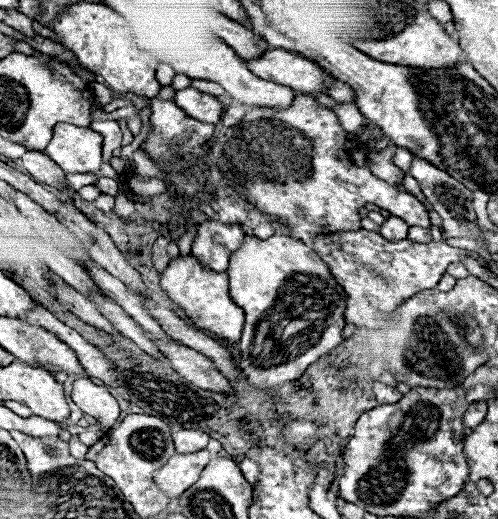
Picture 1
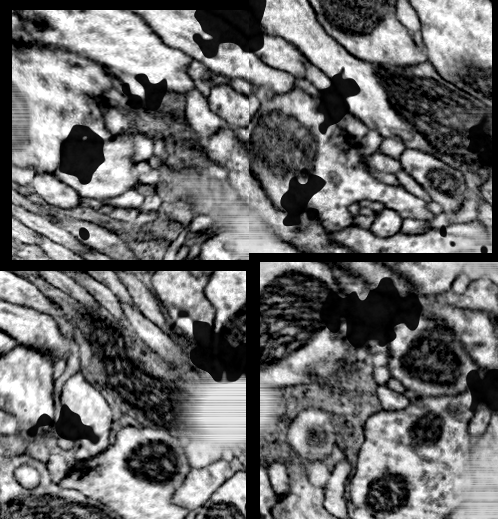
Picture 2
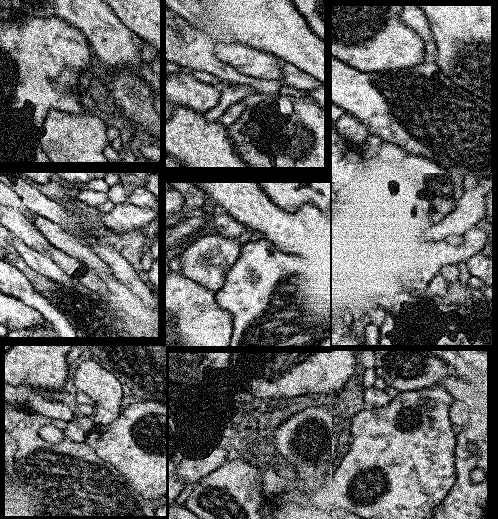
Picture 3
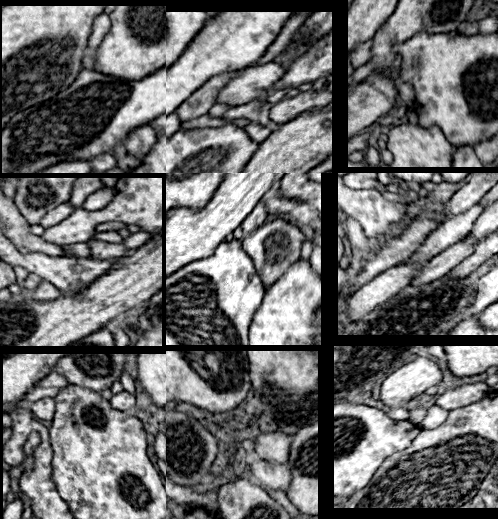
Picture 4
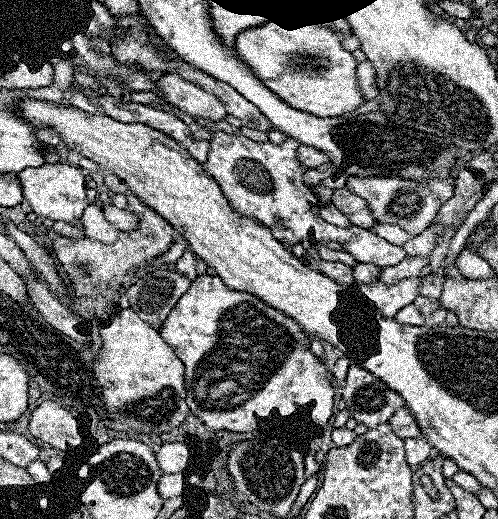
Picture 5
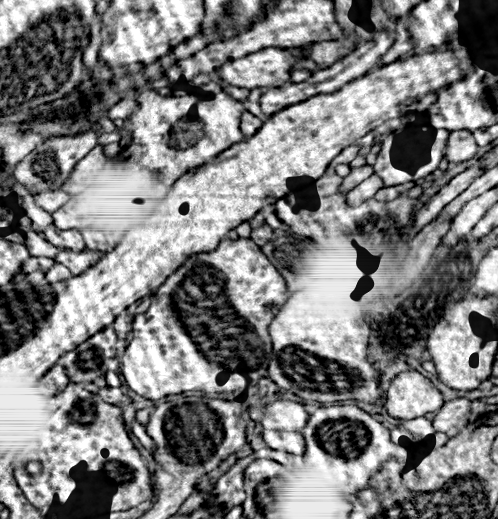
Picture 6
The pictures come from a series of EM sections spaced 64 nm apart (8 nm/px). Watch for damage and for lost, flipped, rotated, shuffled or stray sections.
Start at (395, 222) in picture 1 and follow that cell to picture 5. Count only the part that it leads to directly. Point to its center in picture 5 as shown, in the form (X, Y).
(341, 274)

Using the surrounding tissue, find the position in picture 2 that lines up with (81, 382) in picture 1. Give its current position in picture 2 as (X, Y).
(73, 380)

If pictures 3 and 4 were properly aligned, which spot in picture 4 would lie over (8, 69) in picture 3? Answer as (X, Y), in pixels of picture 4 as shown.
(470, 86)

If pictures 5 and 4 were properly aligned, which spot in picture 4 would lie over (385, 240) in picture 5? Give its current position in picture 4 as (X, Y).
(56, 223)

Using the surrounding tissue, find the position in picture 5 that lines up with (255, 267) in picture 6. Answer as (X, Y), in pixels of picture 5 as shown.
(188, 306)

